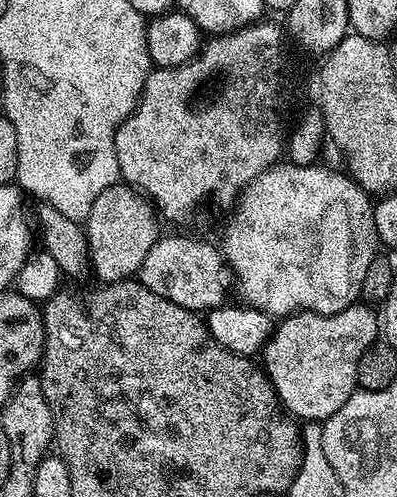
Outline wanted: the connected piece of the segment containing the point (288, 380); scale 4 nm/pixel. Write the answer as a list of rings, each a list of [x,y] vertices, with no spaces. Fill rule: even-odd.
[[[358,302],[347,306],[343,310],[339,310],[335,314],[319,314],[318,312],[294,312],[292,316],[286,316],[274,327],[273,335],[266,341],[263,347],[263,357],[265,356],[265,364],[263,363],[263,371],[269,377],[269,381],[273,383],[273,389],[277,392],[277,398],[280,407],[284,409],[290,417],[296,418],[301,422],[324,422],[327,418],[331,418],[331,414],[335,414],[335,410],[339,410],[339,406],[343,406],[343,402],[347,402],[347,398],[351,398],[351,394],[358,391],[356,378],[357,363],[368,348],[379,340],[379,316],[370,305],[364,302]]]

